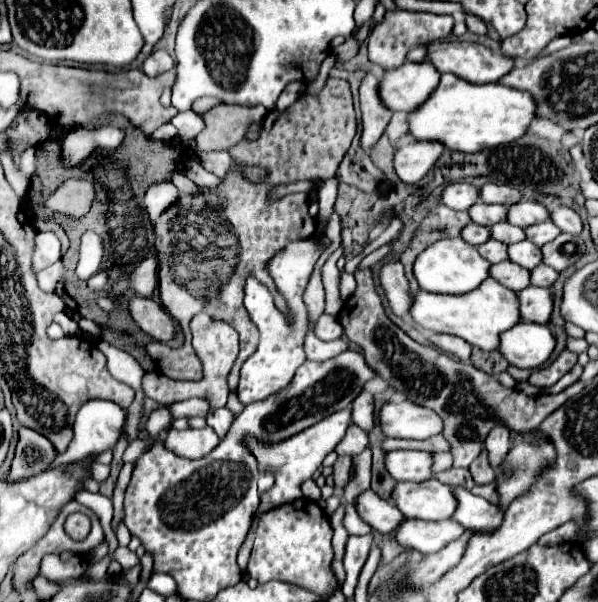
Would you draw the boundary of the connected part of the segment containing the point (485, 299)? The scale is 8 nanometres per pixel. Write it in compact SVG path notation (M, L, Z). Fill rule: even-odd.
M487 278L477 290L467 294L429 294L429 292L415 292L411 318L417 328L431 330L431 332L445 332L467 340L471 346L481 350L497 350L499 348L499 334L509 330L511 326L521 322L517 294L503 284L495 282L495 278Z

